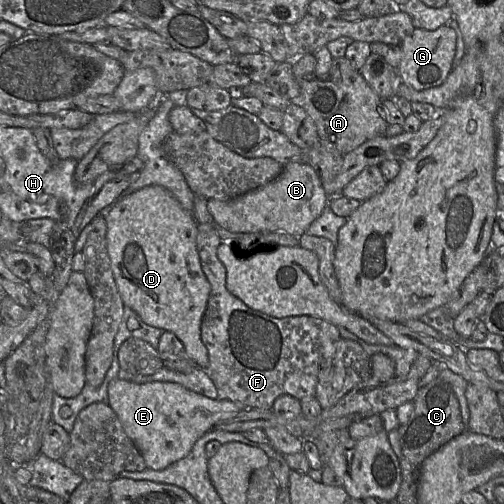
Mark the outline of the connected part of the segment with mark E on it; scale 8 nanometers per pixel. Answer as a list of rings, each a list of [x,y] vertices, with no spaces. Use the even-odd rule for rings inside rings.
[[[116,378],[108,386],[107,403],[148,469],[163,470],[186,457],[198,439],[217,424],[237,416],[244,406],[227,399],[210,399],[179,383],[135,383]]]

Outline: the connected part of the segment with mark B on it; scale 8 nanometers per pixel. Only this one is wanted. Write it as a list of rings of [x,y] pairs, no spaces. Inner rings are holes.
[[[292,160],[268,184],[230,200],[208,199],[207,209],[214,223],[233,233],[284,232],[299,238],[321,215],[330,198],[310,165]]]

